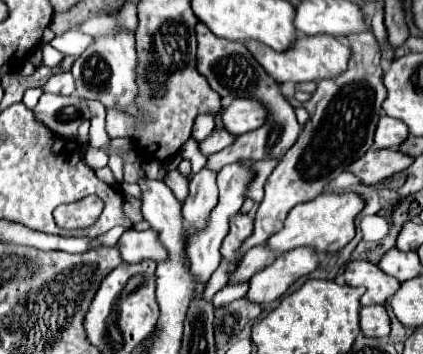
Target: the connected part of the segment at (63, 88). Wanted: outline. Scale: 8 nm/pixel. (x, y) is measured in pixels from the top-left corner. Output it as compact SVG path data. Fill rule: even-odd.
M61 72L61 74L51 76L49 82L41 90L51 92L51 94L61 94L61 96L71 96L75 92L75 80L71 72Z

